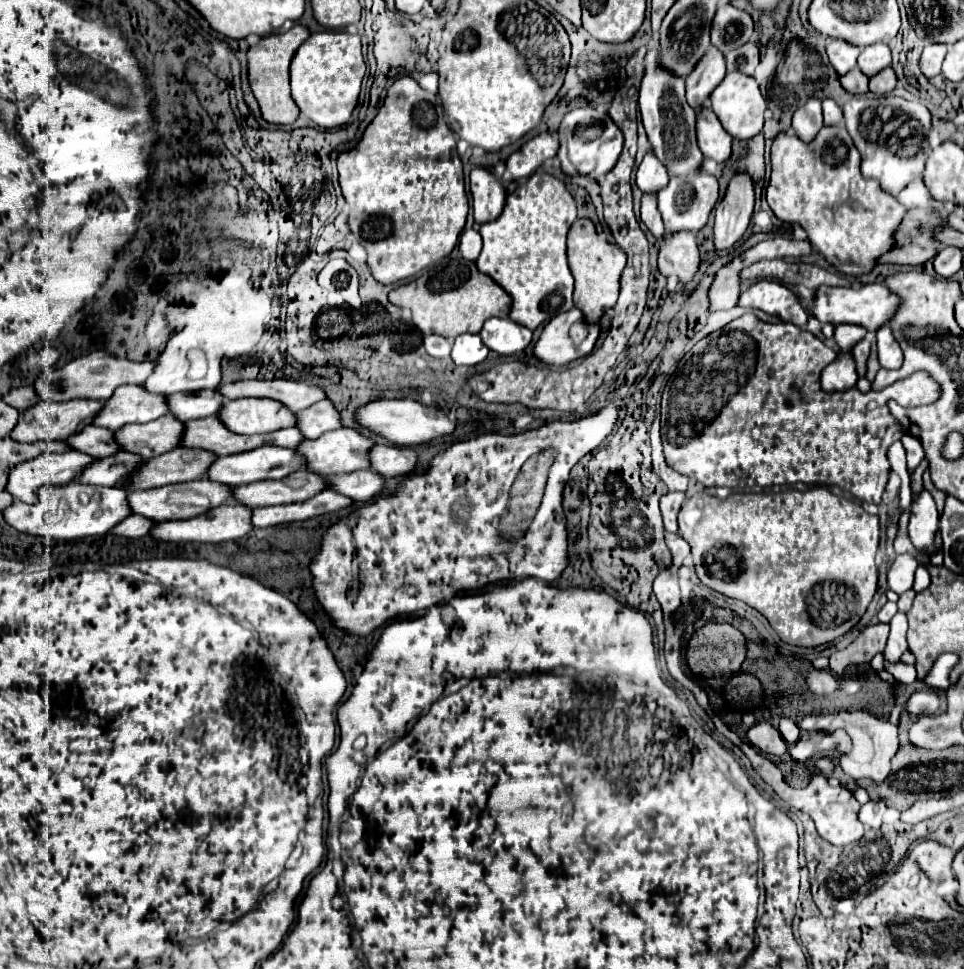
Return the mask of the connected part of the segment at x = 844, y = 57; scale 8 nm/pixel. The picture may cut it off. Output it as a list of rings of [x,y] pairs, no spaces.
[[[830,40],[826,44],[826,54],[830,58],[830,64],[838,72],[838,76],[844,76],[848,70],[852,70],[856,66],[860,48],[850,46],[850,42],[846,42],[846,40]]]

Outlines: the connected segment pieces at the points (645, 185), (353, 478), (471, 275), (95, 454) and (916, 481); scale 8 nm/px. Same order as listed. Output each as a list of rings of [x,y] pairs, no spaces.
[[[652,150],[646,152],[642,164],[638,166],[636,184],[642,192],[658,192],[668,184],[668,170],[656,158],[656,154],[652,154]]]
[[[358,470],[342,476],[328,476],[326,486],[348,496],[352,502],[368,502],[380,494],[384,478],[370,470]]]
[[[454,250],[448,258],[428,266],[418,278],[392,290],[388,300],[394,306],[410,308],[412,320],[422,334],[440,334],[446,338],[456,338],[464,332],[478,334],[488,318],[504,318],[512,308],[512,298],[508,292],[504,292],[492,278],[482,274],[474,262],[464,260],[458,250]]]
[[[86,426],[80,434],[74,434],[64,442],[68,442],[72,450],[80,450],[82,454],[88,454],[92,458],[104,458],[120,450],[114,442],[114,434],[98,426]]]
[[[924,458],[924,462],[920,462],[920,466],[912,474],[912,490],[914,490],[914,494],[918,494],[922,490],[922,474],[924,474],[924,470],[928,470],[928,458]]]

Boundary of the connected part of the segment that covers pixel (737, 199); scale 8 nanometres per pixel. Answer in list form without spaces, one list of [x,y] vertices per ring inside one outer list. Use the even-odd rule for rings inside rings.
[[[736,174],[728,188],[726,196],[716,208],[716,226],[714,226],[714,244],[718,250],[732,248],[746,232],[750,216],[754,210],[754,182],[750,174]]]

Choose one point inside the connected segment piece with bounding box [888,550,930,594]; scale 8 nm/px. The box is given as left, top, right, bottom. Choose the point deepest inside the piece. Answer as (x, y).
(901, 573)

